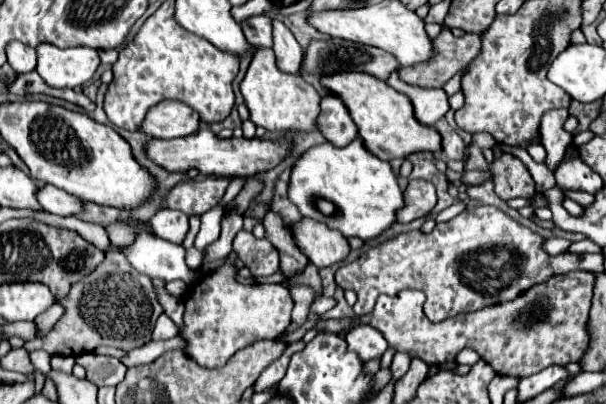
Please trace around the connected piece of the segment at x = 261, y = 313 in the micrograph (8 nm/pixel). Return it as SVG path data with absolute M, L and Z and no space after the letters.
M234 253L224 267L204 275L200 281L186 289L184 297L184 327L180 337L186 343L184 353L206 369L226 365L226 361L240 349L260 341L278 339L290 325L290 311L294 307L286 285L244 285L236 281L236 269L232 267Z

